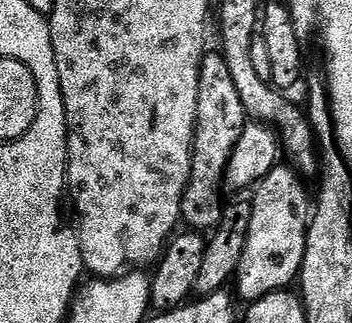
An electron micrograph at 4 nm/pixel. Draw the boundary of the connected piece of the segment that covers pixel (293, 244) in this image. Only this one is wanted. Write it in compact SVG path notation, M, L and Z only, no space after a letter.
M279 164L258 181L253 187L254 207L252 208L252 224L248 224L248 242L244 244L244 254L240 256L238 273L232 279L232 286L238 289L237 297L243 298L246 304L258 302L264 296L274 294L277 290L285 290L295 285L301 275L306 251L306 237L310 227L312 213L312 194L306 191L307 183L297 170L286 164Z

